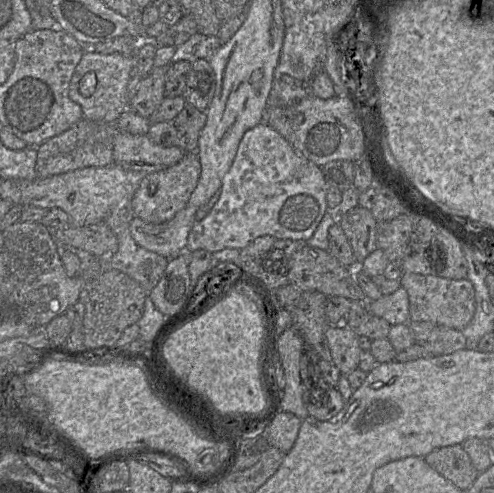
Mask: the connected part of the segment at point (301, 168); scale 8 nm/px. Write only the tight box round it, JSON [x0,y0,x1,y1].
[185,123,328,253]

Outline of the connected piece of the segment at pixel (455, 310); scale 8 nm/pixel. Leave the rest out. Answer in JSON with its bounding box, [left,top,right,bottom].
[400,272,475,330]

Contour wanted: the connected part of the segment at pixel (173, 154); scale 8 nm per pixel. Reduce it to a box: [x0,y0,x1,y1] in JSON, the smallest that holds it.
[113,130,186,173]

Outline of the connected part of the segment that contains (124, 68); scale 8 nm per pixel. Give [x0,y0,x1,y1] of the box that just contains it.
[69,48,134,124]

